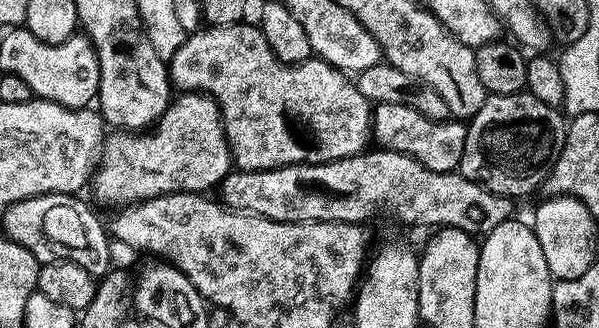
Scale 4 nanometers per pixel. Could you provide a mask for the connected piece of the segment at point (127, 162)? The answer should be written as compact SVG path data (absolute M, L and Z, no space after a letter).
M183 92L172 97L159 121L146 132L111 132L103 143L101 165L93 175L95 198L111 208L134 206L162 194L201 194L218 187L232 173L231 149L225 136L219 104L208 94Z

